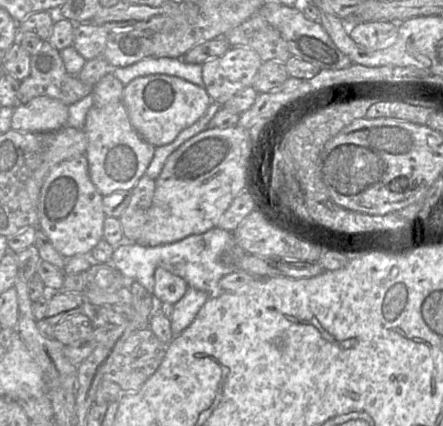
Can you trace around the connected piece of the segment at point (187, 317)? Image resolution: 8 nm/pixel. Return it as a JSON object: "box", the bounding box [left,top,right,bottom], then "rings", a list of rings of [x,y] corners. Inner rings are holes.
{"box":[168,287,209,336],"rings":[[[188,287],[184,296],[168,307],[174,336],[180,335],[193,322],[208,299],[209,295],[206,292]]]}

